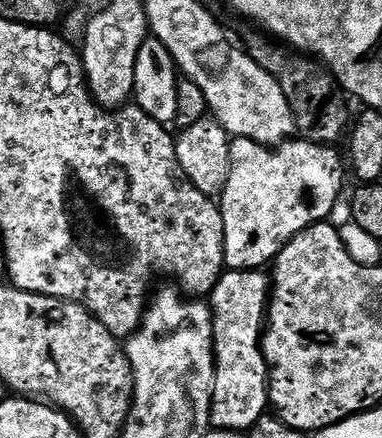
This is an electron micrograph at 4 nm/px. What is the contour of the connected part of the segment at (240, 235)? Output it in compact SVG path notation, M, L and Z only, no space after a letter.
M237 137L235 140L233 140L232 143L232 171L230 173L230 179L228 180L228 183L226 187L224 188L224 192L222 194L222 212L224 215L224 264L227 266L229 270L234 269L258 269L263 270L265 268L264 264L275 262L275 259L277 255L279 255L280 252L283 251L285 245L288 244L289 241L292 241L297 237L298 234L300 234L302 231L306 231L309 229L312 225L318 225L324 222L327 222L329 220L328 217L331 215L332 212L336 209L336 204L340 201L340 192L344 189L344 163L346 167L346 161L344 158L344 161L342 158L340 158L340 152L341 150L339 148L330 146L330 145L320 145L317 143L317 141L309 141L307 139L293 139L290 141L285 141L283 145L277 145L275 147L271 145L263 145L262 143L258 143L257 141L251 141L250 139L246 139L245 137Z

